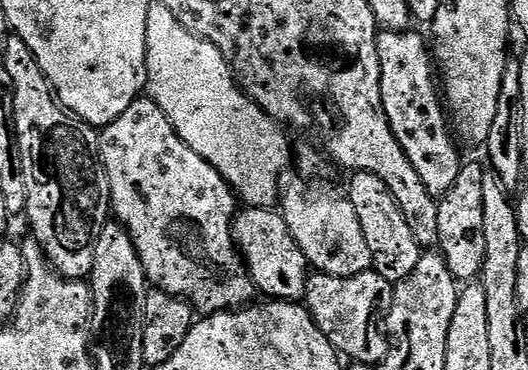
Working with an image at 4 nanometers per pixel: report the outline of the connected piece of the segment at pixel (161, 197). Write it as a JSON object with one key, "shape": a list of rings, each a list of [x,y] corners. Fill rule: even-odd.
{"shape":[[[133,101],[119,119],[100,130],[99,161],[103,166],[104,184],[105,181],[109,184],[107,201],[112,216],[131,235],[135,251],[143,263],[146,282],[154,290],[181,297],[201,315],[240,309],[254,300],[255,286],[249,268],[245,266],[245,258],[237,248],[233,231],[239,198],[203,155],[197,155],[187,143],[183,143],[183,139],[179,139],[175,127],[171,127],[156,101]]]}

